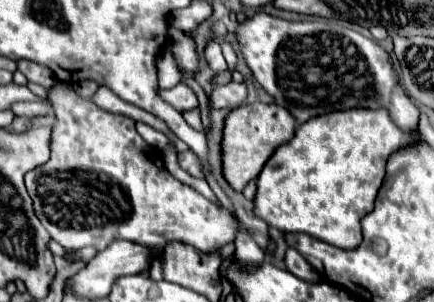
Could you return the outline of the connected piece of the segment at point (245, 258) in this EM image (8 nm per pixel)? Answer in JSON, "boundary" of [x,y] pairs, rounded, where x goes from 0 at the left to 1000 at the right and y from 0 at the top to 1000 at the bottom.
{"boundary":[[[560,778],[560,785],[546,785],[546,798],[541,798],[541,858],[560,864],[560,871],[597,877],[597,871],[606,871],[606,831],[578,791],[578,778]]]}

